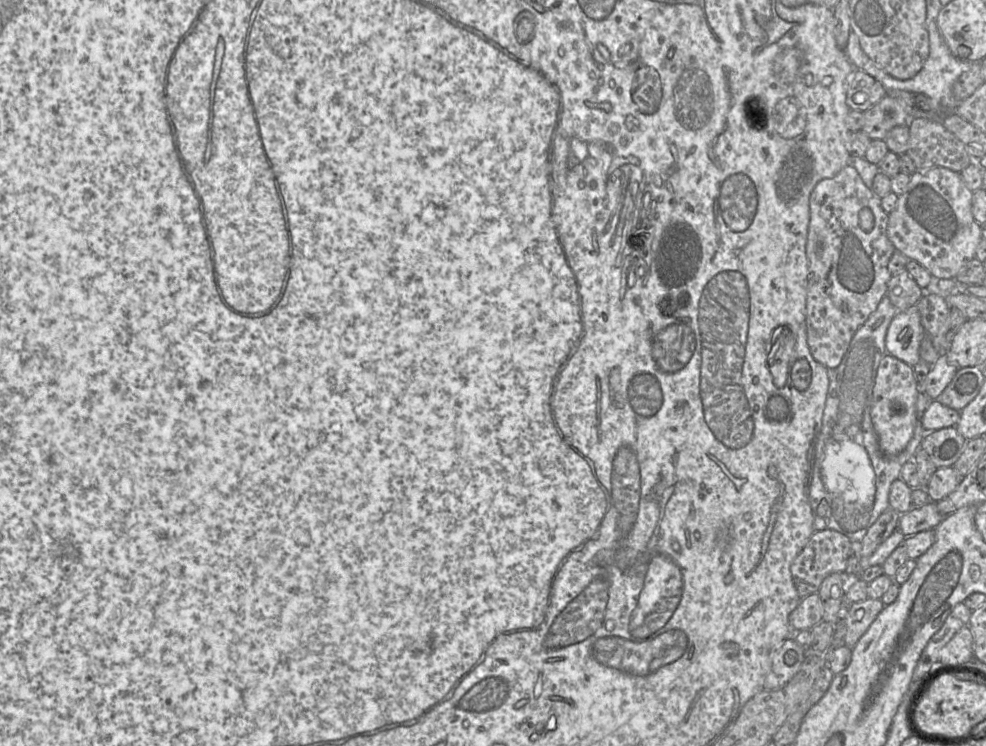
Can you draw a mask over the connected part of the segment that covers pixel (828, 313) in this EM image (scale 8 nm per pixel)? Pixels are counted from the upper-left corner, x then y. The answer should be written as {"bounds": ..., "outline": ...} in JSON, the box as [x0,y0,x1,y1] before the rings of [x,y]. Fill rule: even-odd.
{"bounds":[806,165,895,369],"outline":[[[851,165],[845,166],[837,175],[832,178],[826,178],[817,183],[809,198],[810,207],[810,222],[808,228],[808,237],[806,243],[807,255],[807,308],[806,308],[806,333],[807,344],[809,350],[816,361],[827,367],[828,369],[836,368],[847,351],[851,339],[861,325],[869,318],[876,310],[882,298],[887,294],[888,282],[891,278],[891,273],[888,269],[888,263],[892,257],[895,247],[887,236],[888,216],[882,206],[881,199],[868,188],[857,170]],[[868,208],[874,215],[874,227],[870,231],[865,231],[860,226],[859,213],[862,209]]]}

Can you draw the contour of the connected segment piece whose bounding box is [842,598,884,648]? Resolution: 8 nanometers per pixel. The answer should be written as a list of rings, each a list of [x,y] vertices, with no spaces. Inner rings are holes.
[[[867,598],[844,607],[842,618],[846,626],[844,644],[853,648],[884,608],[881,599]]]

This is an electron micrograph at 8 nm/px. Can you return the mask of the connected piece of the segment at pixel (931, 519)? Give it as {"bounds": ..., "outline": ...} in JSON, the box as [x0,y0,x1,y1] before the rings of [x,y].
{"bounds":[898,501,944,537],"outline":[[[930,501],[923,506],[912,507],[908,512],[901,514],[898,530],[906,537],[921,531],[935,529],[944,519],[938,511],[937,503]]]}

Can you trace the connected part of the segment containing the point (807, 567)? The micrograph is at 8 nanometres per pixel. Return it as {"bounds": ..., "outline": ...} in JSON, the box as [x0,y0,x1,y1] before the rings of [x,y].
{"bounds":[790,529,851,599],"outline":[[[831,529],[814,531],[790,566],[793,581],[801,599],[812,593],[818,593],[822,581],[830,574],[845,571],[850,549],[851,541],[844,534]]]}

